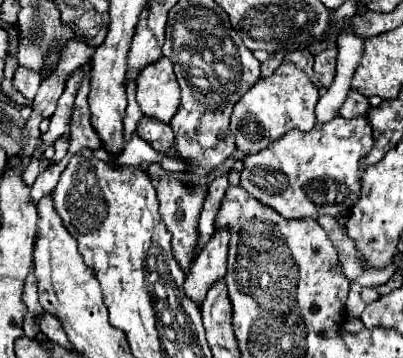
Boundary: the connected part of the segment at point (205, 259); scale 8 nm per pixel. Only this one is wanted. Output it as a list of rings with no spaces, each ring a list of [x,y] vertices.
[[[215,232],[209,244],[193,260],[187,272],[183,288],[185,288],[187,298],[191,298],[197,306],[203,304],[209,288],[225,276],[227,240],[229,240],[229,232]]]

